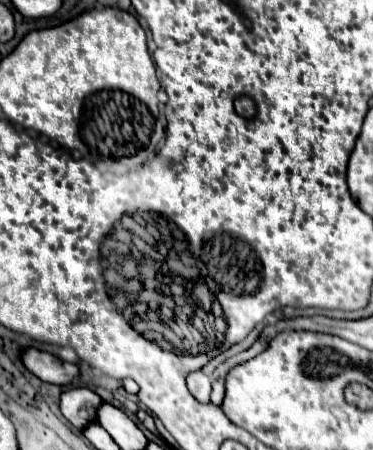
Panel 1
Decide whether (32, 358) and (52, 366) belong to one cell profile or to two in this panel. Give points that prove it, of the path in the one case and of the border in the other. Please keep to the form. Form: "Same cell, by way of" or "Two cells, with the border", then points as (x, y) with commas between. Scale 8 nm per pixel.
Same cell, by way of (43, 367)

